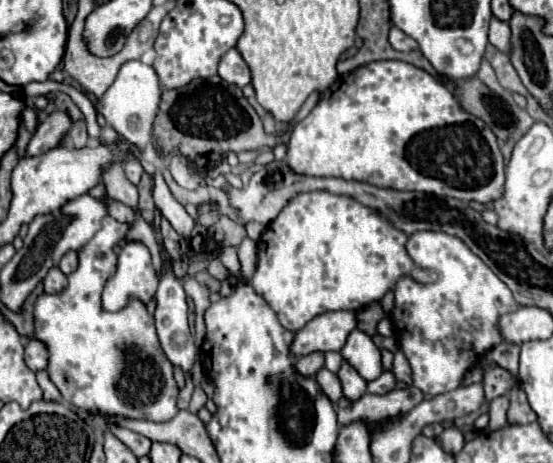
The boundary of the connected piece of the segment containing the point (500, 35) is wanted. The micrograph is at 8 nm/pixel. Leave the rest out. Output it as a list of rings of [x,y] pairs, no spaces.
[[[491,22],[489,26],[489,42],[501,52],[509,52],[509,24],[507,22]]]

